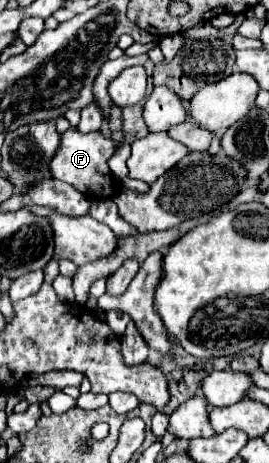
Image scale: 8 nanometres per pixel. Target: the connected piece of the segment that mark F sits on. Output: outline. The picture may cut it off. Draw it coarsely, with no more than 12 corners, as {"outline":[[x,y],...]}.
{"outline":[[101,132],[61,136],[53,178],[87,198],[113,198],[107,160],[123,140]]}

